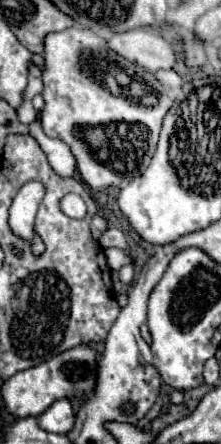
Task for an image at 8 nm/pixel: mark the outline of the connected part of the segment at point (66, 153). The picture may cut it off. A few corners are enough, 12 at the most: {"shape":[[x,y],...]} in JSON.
{"shape":[[37,120],[29,134],[61,176],[75,174],[75,156],[63,140],[49,138]]}

